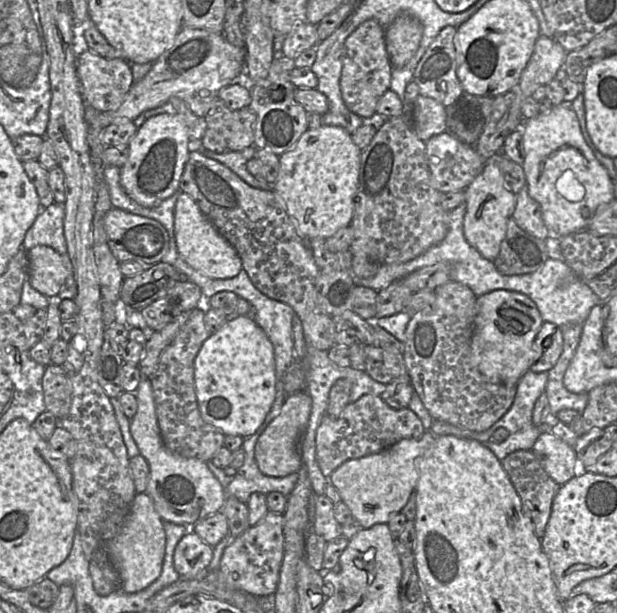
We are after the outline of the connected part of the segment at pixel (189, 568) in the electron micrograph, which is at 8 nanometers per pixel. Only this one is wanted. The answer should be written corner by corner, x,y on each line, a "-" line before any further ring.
190,532
182,537
174,552
174,565
182,578
193,579
208,570
213,547
198,534

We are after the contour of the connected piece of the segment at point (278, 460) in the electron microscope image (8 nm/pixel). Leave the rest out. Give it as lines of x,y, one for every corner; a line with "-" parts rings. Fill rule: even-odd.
297,392
287,396
279,415
260,435
255,446
255,458
260,471
272,477
285,477
297,473
303,465
301,438
308,426
312,408
312,398
307,392

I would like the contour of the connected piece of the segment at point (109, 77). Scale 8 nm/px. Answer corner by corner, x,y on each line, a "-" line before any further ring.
82,44
77,50
77,75
81,84
83,101
100,112
117,110
134,84
129,61
124,58
104,58

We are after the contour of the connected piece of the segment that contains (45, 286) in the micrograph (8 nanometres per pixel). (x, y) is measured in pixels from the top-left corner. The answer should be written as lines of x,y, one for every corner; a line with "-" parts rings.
38,245
28,251
28,280
47,297
56,297
65,287
68,270
62,256
52,247

